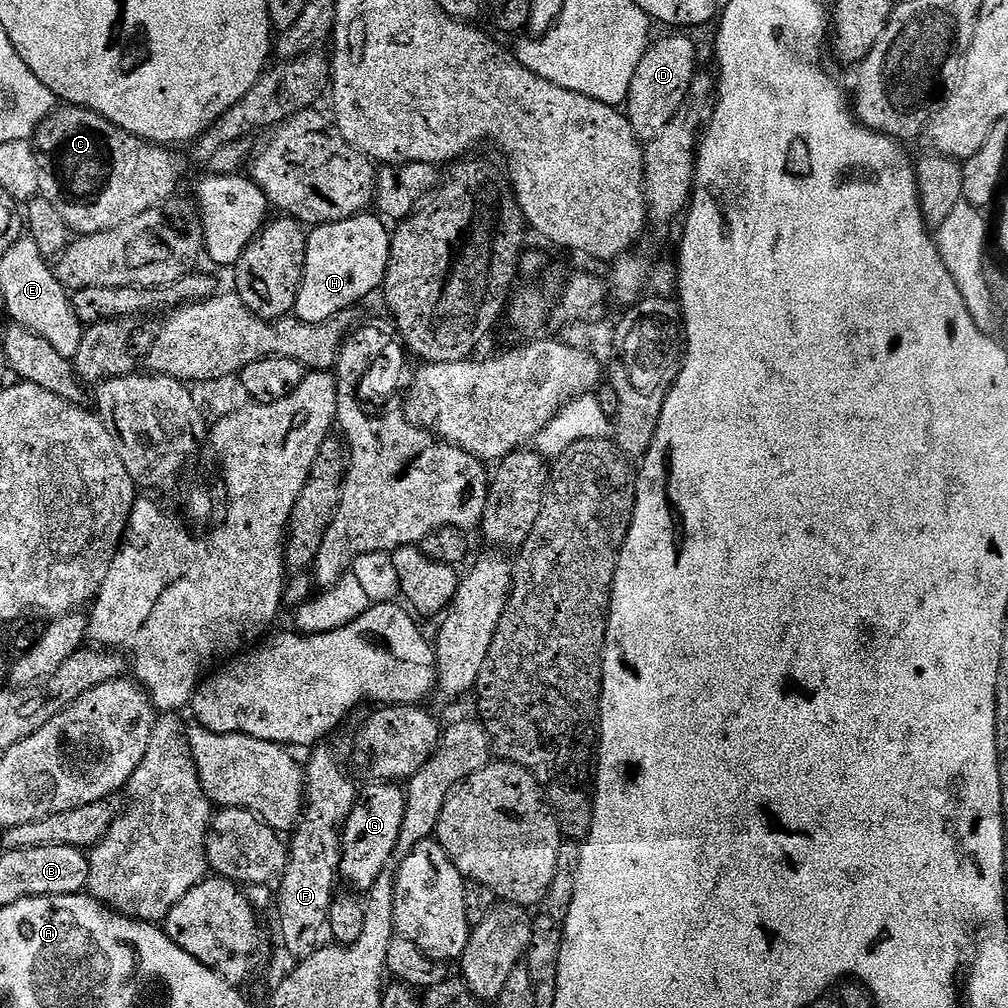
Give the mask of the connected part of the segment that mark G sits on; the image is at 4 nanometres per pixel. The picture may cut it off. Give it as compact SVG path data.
M396 782L382 783L386 784L368 784L359 789L356 805L350 810L340 833L340 876L343 883L345 880L349 884L345 884L349 889L360 894L367 894L374 882L378 882L378 874L382 874L394 860L404 817L405 789Z

